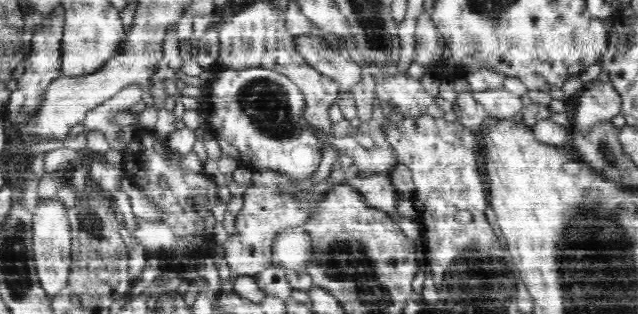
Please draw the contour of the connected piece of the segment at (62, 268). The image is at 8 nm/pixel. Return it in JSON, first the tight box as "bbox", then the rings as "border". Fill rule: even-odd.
{"bbox":[32,194,72,296],"border":[[[57,194],[54,198],[44,198],[38,201],[32,210],[32,248],[34,258],[40,260],[44,266],[44,274],[40,274],[40,282],[48,290],[50,296],[56,296],[70,274],[70,262],[72,262],[72,227],[69,223],[66,204],[58,200]]]}

